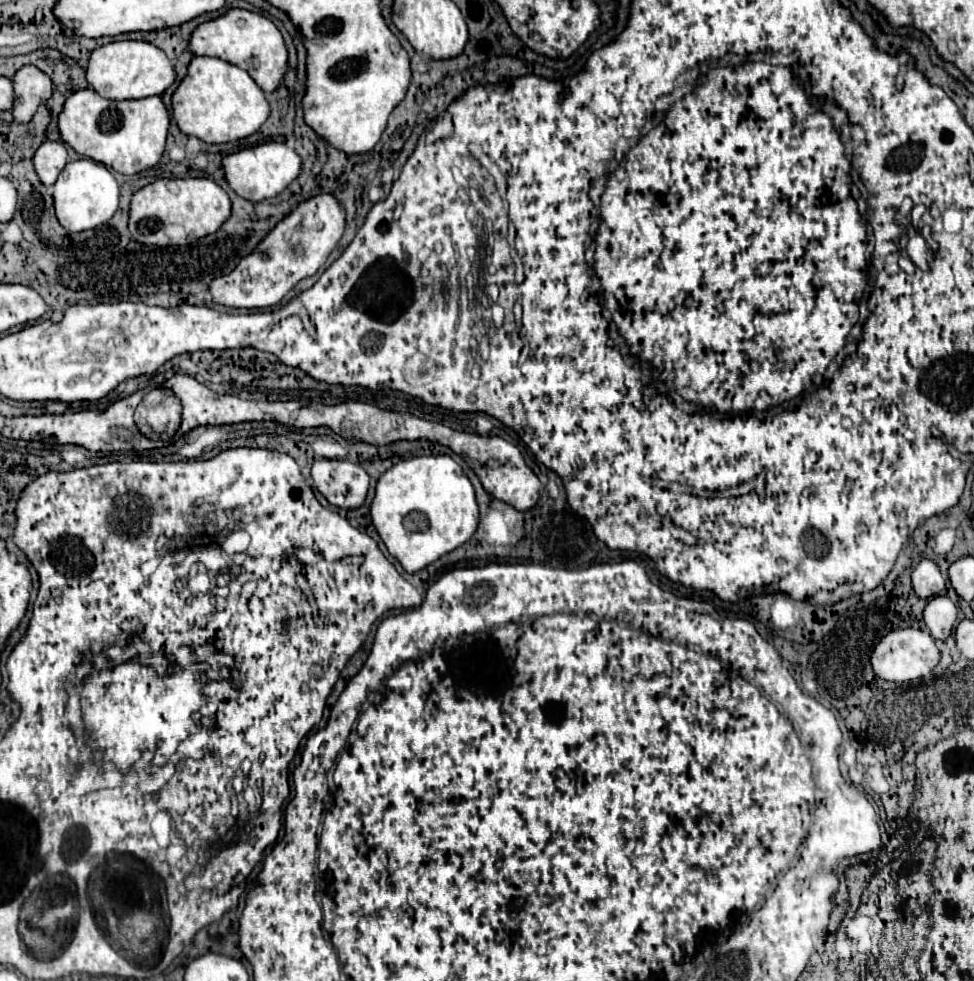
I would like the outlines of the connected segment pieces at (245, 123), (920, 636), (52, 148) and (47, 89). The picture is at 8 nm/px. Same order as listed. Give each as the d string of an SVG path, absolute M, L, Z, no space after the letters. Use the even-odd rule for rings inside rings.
M194 57L188 67L188 75L182 79L180 87L172 95L172 113L182 133L218 145L218 143L230 143L254 135L270 117L270 103L264 91L252 81L252 77L244 69L216 57Z
M896 629L896 631L890 631L886 637L882 637L874 645L872 655L870 655L870 663L872 663L874 673L880 679L896 681L896 683L912 681L912 679L928 675L938 665L938 659L940 659L940 653L938 653L938 649L934 645L932 635L926 633L926 631L920 631L920 629Z
M44 141L34 155L36 173L44 185L54 185L66 163L68 163L68 149L64 147L64 143Z
M26 65L12 77L12 81L16 87L16 103L12 107L14 121L30 123L38 105L48 101L54 93L52 77L34 65Z

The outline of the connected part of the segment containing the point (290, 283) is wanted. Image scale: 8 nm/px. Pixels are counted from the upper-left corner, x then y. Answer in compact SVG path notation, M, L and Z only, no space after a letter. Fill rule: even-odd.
M318 195L300 203L284 221L280 221L260 243L260 251L244 257L238 267L212 281L212 299L226 307L238 309L264 309L280 303L280 299L304 277L318 271L328 259L344 233L344 211L332 195Z

